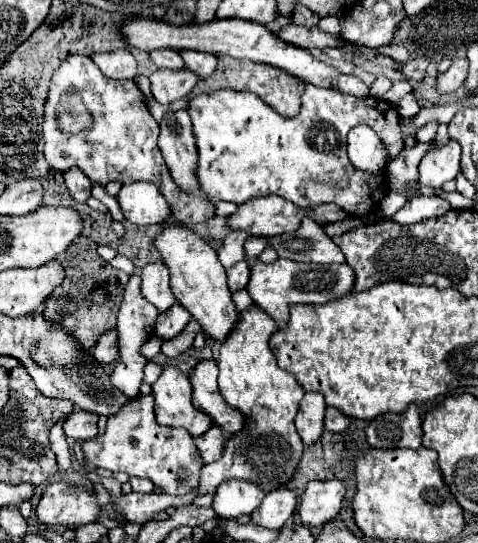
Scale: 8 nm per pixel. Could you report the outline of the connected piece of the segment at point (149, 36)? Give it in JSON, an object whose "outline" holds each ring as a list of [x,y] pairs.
{"outline":[[[132,18],[124,28],[124,42],[138,48],[138,50],[146,50],[152,52],[156,48],[174,48],[174,50],[198,50],[198,52],[208,52],[208,54],[228,54],[234,56],[238,60],[252,60],[252,62],[262,62],[262,64],[270,64],[276,66],[288,74],[294,74],[296,78],[300,78],[306,84],[314,84],[318,88],[334,88],[342,94],[350,94],[356,98],[366,98],[368,96],[368,86],[352,74],[342,74],[336,68],[332,68],[330,64],[318,60],[314,54],[306,52],[304,48],[298,48],[294,44],[288,44],[284,40],[280,40],[272,30],[268,30],[264,24],[256,24],[256,22],[242,22],[242,20],[210,20],[204,24],[184,24],[184,26],[172,26],[166,22],[160,22],[156,18]]]}

